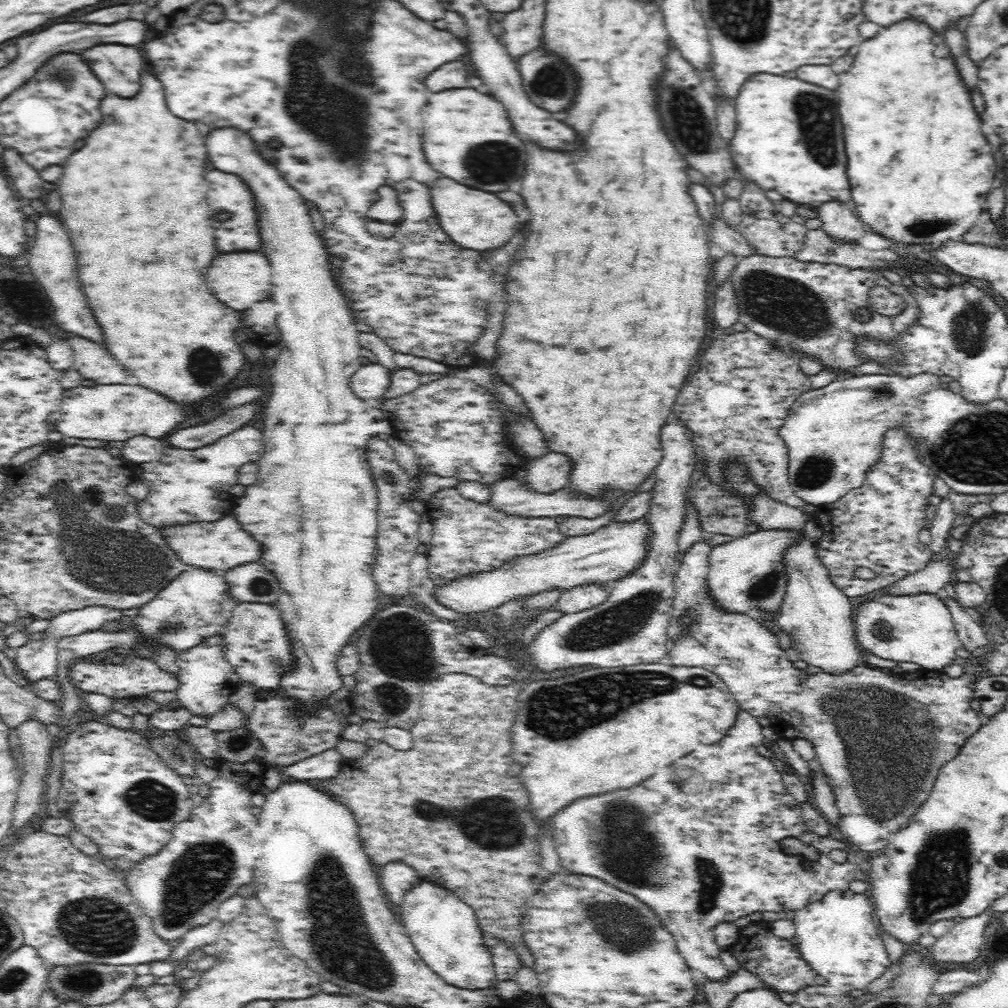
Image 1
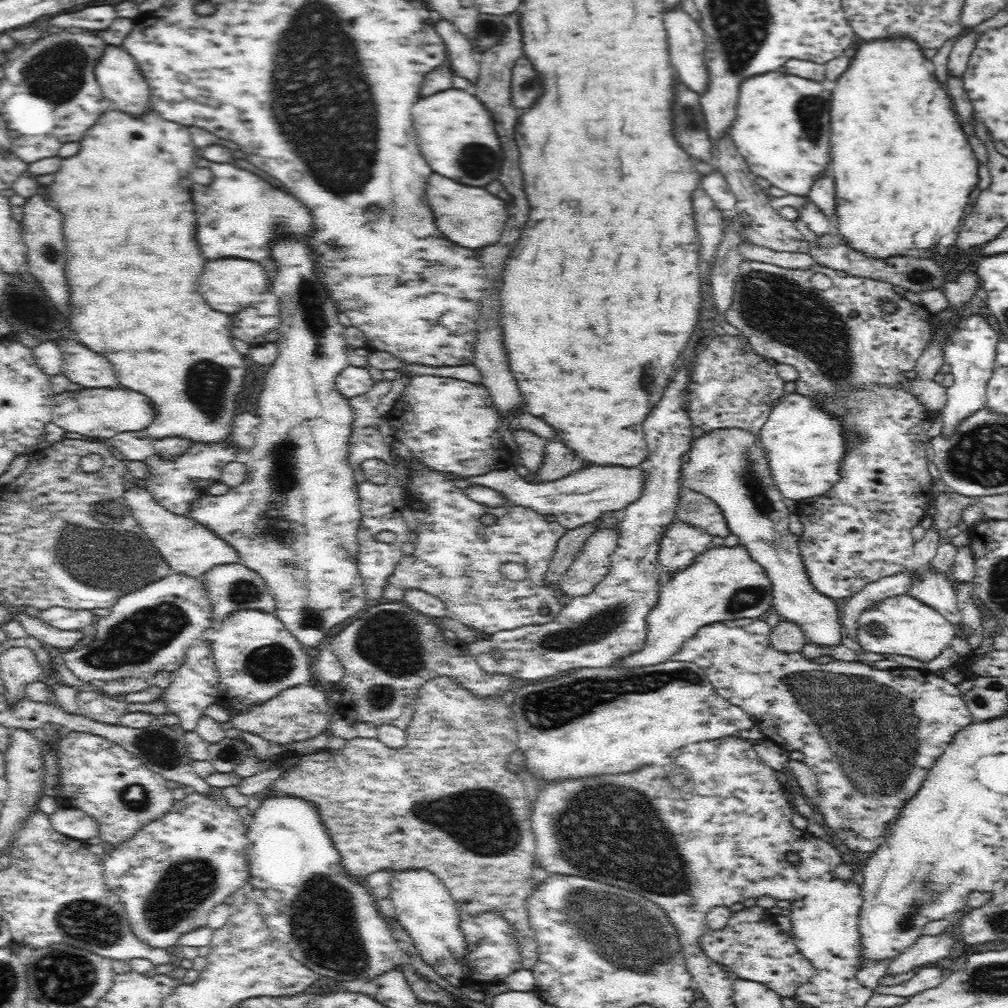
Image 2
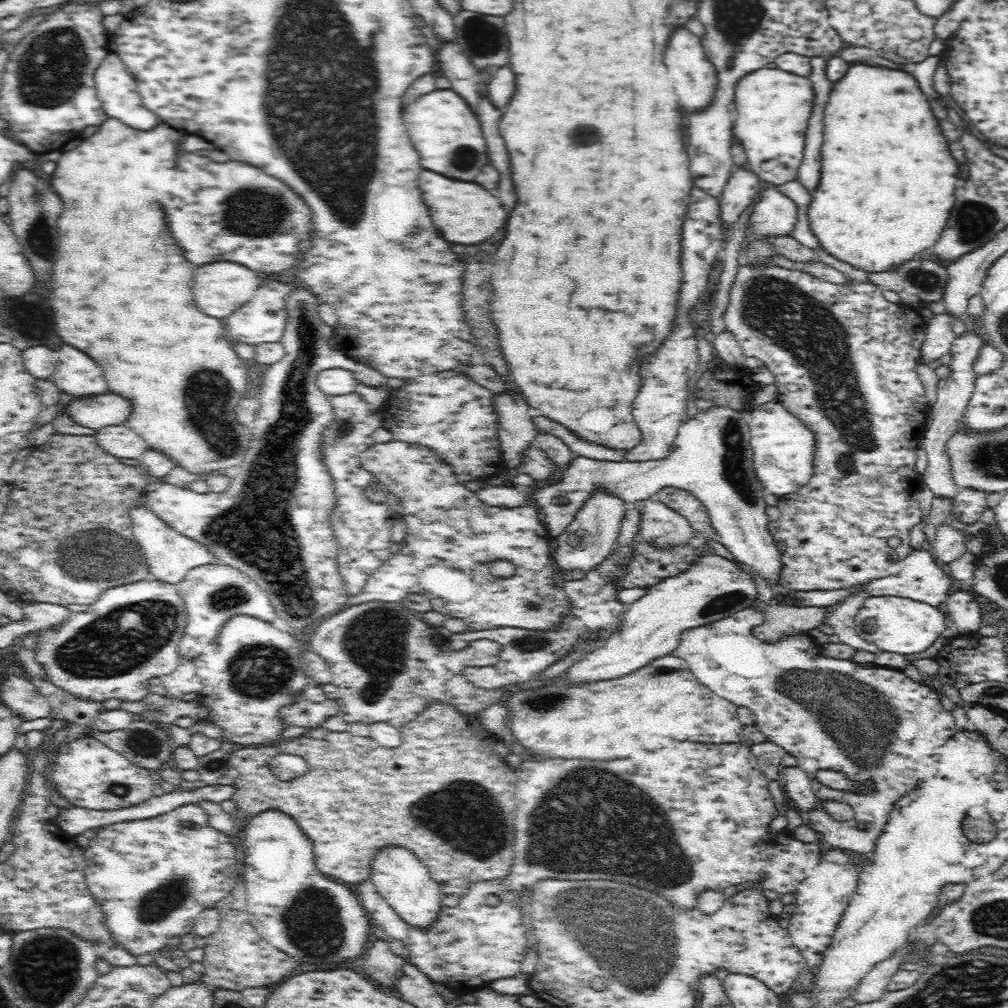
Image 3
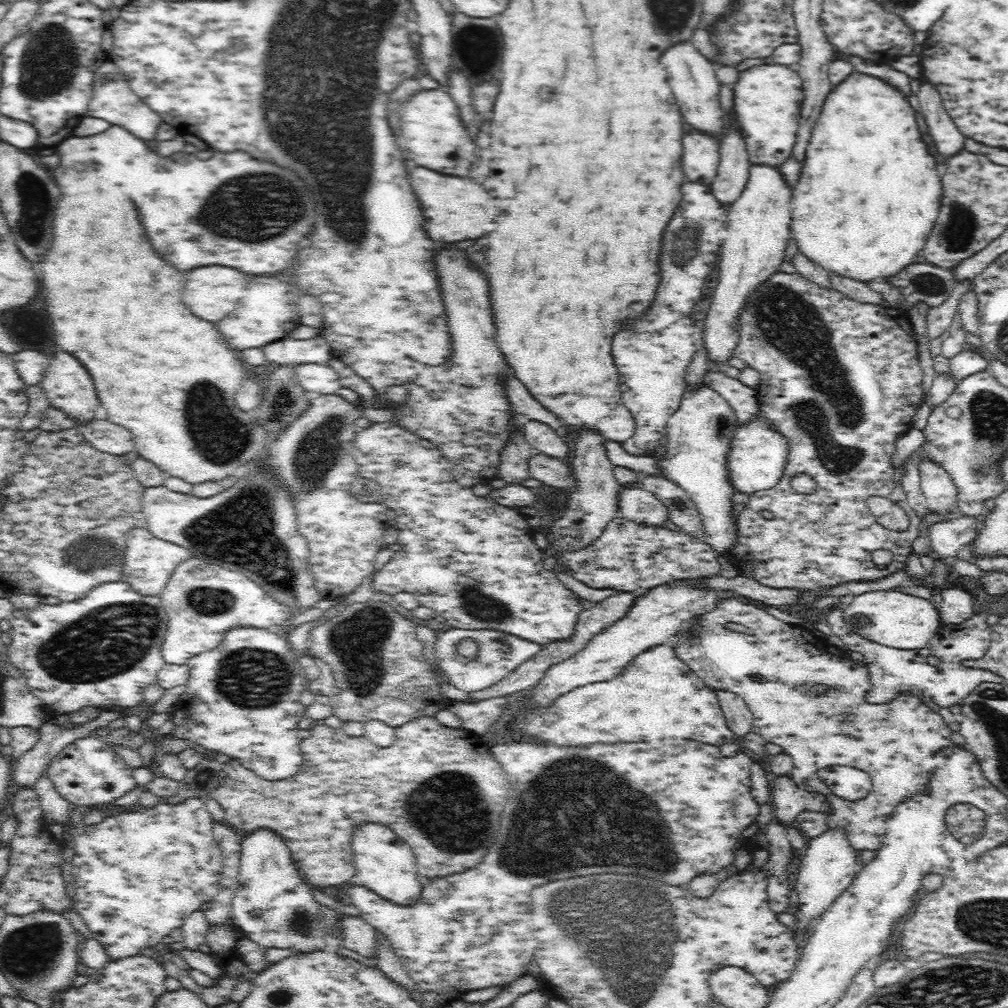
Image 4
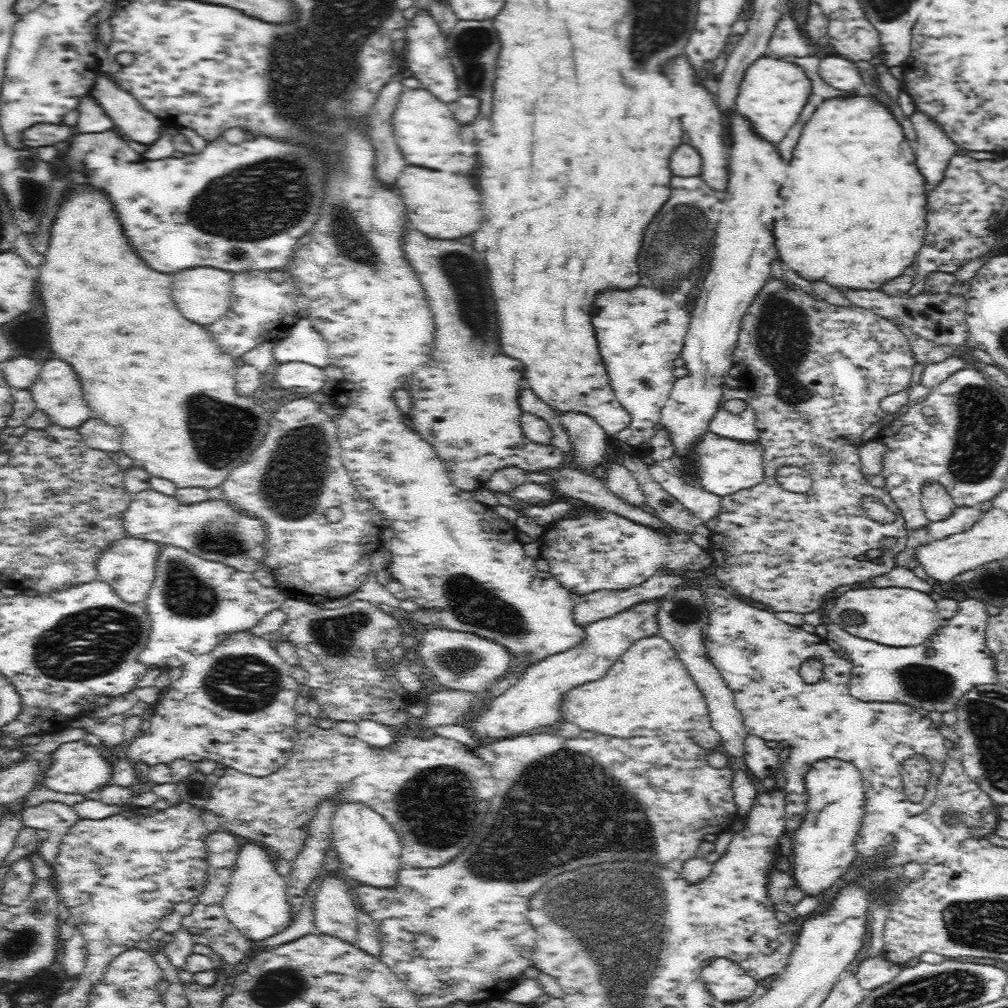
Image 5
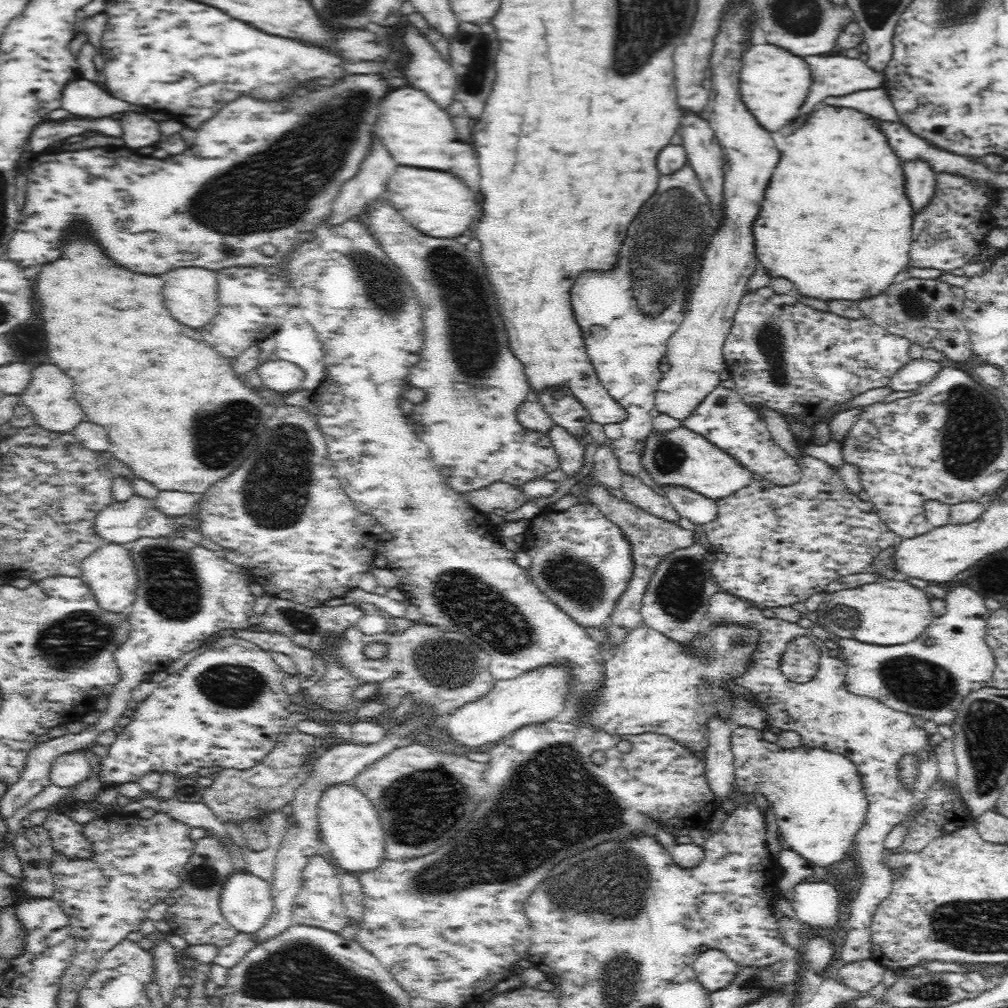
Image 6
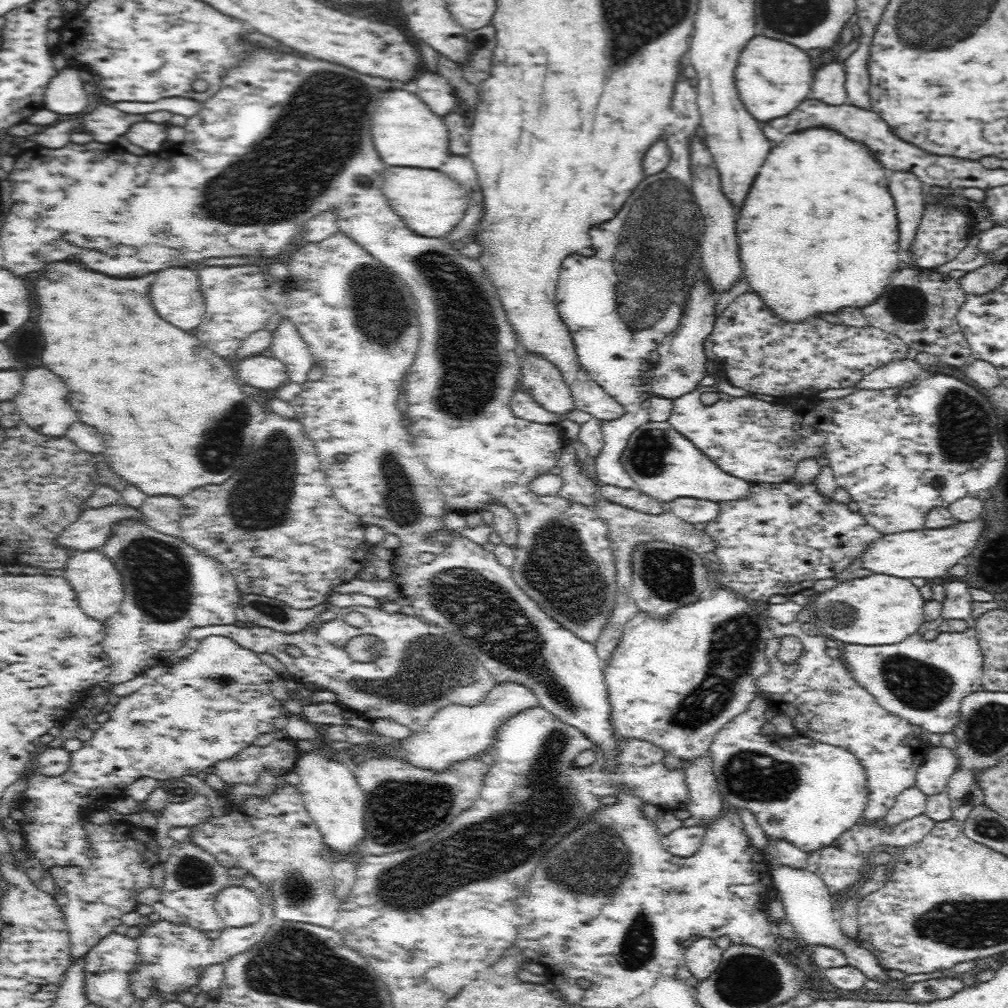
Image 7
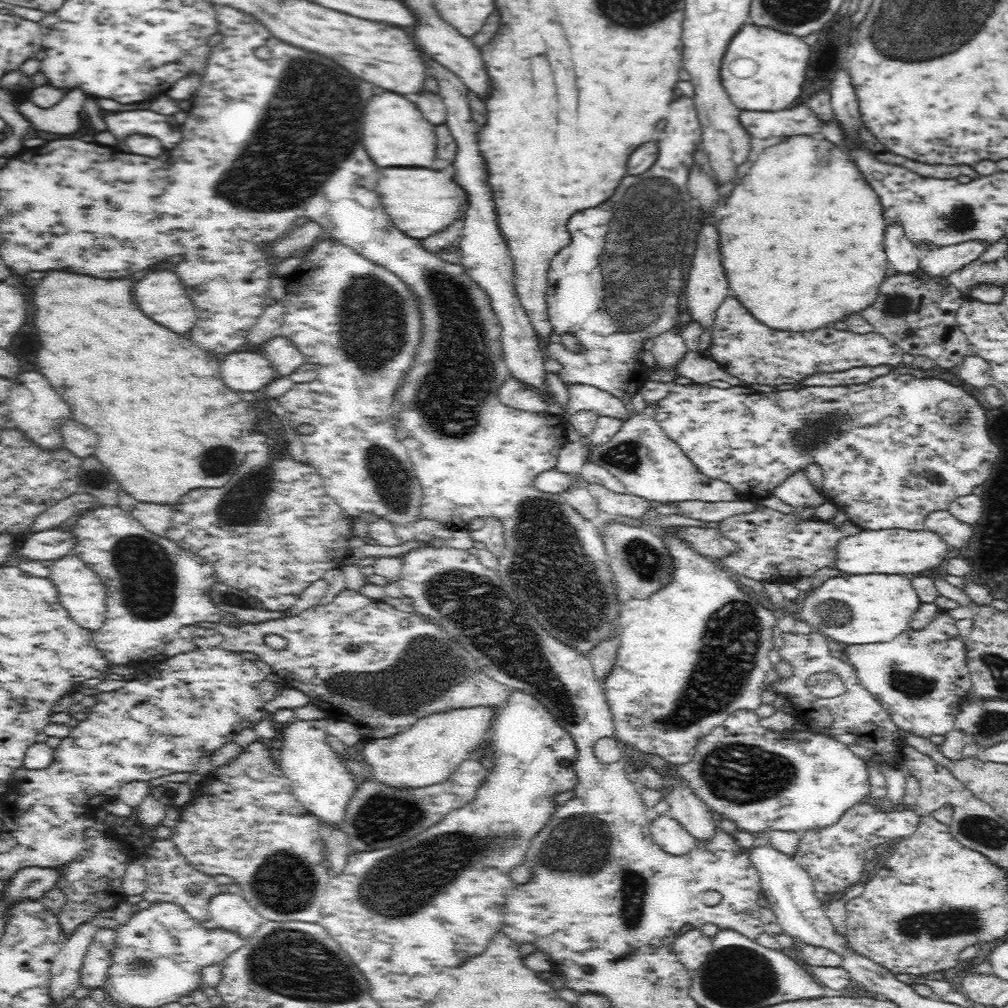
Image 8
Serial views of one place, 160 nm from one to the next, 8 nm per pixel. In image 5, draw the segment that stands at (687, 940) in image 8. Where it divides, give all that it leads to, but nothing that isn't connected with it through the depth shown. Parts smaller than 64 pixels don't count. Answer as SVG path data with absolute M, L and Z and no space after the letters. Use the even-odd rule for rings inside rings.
M712 957L702 968L700 978L716 1000L744 1000L754 995L758 982L734 961Z

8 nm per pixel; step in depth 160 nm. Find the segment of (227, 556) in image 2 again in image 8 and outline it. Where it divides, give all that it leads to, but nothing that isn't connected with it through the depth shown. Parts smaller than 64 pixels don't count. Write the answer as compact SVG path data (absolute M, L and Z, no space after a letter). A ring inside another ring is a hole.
M69 554L48 564L50 576L47 578L57 592L57 602L61 608L80 628L92 632L98 630L106 616L103 584L99 582L99 578L81 560Z

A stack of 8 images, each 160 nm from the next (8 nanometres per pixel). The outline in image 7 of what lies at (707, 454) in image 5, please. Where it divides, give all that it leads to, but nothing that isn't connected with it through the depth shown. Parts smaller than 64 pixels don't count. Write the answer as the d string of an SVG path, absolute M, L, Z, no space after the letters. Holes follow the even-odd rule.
M648 420L639 424L628 437L619 456L619 463L624 472L634 480L636 490L662 502L686 497L727 503L746 500L750 496L749 483L722 472L666 421Z

